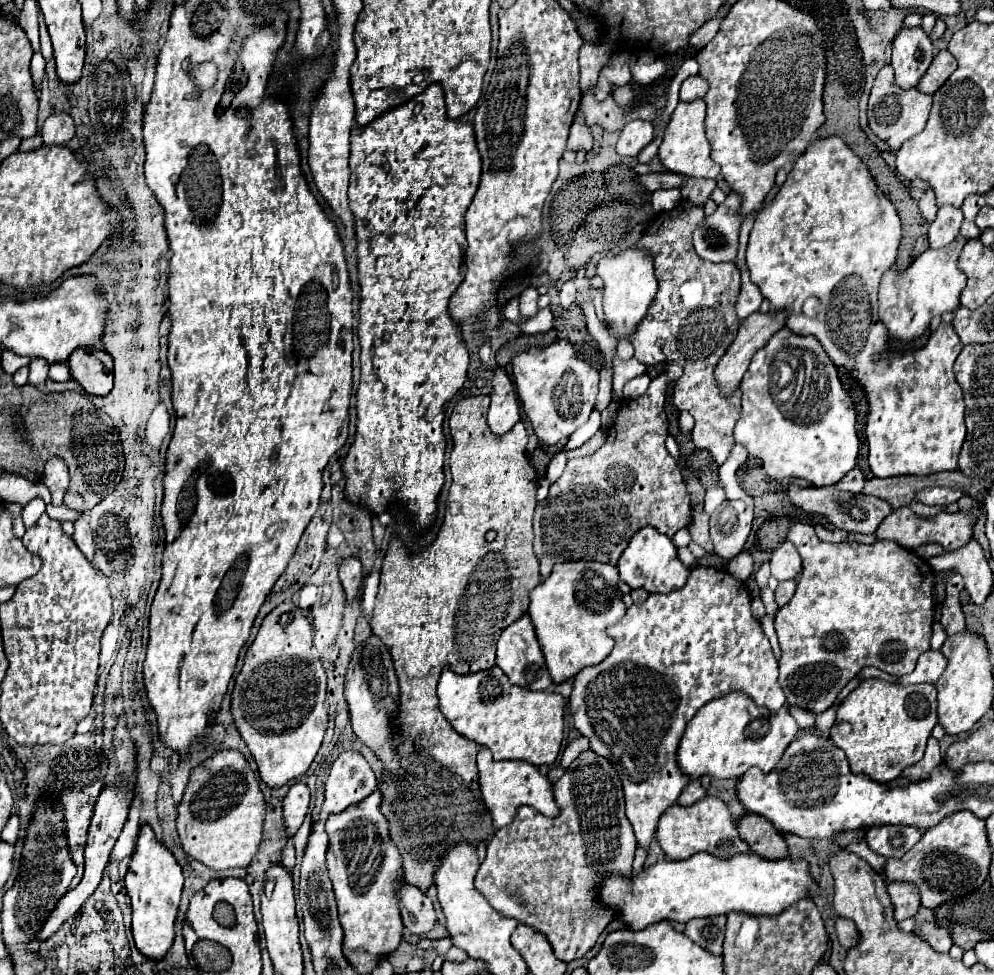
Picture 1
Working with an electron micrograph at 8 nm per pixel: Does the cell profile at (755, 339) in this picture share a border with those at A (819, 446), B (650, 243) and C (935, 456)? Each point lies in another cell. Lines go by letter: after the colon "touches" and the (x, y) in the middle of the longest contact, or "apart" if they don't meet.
A: touches (756, 352)
B: touches (717, 363)
C: touches (785, 314)

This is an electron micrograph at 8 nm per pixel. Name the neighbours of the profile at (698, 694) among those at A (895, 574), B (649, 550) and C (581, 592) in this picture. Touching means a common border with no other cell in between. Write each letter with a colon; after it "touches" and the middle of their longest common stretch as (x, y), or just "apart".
A: touches (779, 685)
B: touches (675, 589)
C: touches (612, 648)

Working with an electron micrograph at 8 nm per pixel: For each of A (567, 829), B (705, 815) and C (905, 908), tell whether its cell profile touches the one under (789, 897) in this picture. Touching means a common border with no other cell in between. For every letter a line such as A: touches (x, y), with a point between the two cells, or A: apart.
A: touches (599, 889)
B: touches (708, 853)
C: apart

